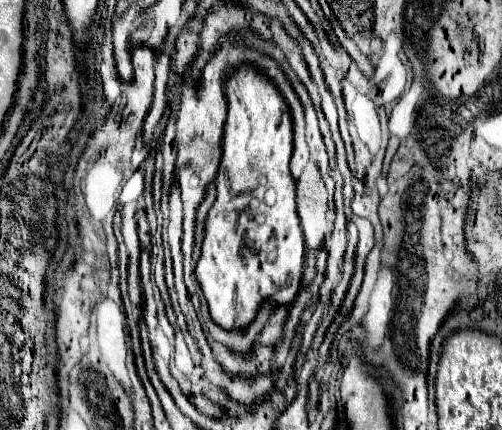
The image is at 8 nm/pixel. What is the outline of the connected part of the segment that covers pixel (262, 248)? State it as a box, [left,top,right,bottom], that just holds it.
[195,66,305,330]

